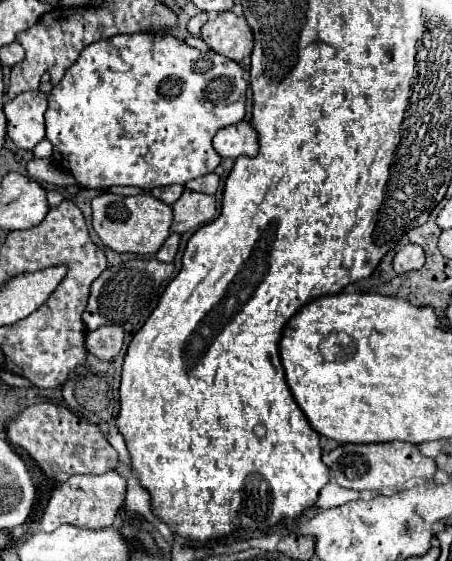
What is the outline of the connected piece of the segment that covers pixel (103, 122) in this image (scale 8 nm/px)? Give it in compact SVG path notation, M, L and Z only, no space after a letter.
M147 32L117 34L113 38L93 42L79 54L77 62L65 72L63 80L51 90L51 94L47 98L49 108L45 112L45 126L47 126L47 138L53 144L53 162L63 170L67 168L81 188L91 188L91 190L105 190L109 186L139 186L139 188L151 192L157 186L171 186L171 184L185 186L189 180L205 176L219 166L221 158L219 158L219 154L215 154L211 140L217 134L217 130L237 124L245 118L247 88L249 88L249 82L245 78L245 70L239 64L235 64L233 60L229 60L213 50L199 52L195 48L189 48L185 42L181 42L169 34L147 34Z

